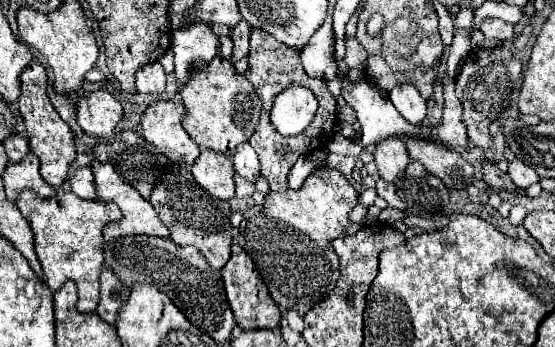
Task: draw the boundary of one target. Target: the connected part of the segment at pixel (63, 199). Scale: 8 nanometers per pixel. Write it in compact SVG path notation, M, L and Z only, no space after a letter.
M22 191L16 199L18 209L28 219L34 231L34 251L44 271L46 285L58 291L68 279L78 287L78 309L92 313L98 303L98 279L104 263L102 255L102 229L110 221L118 221L122 211L116 203L102 199L80 199L72 191L58 191L54 197L40 199L34 191Z

